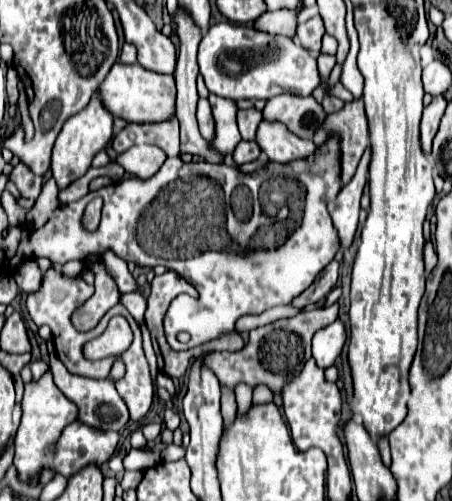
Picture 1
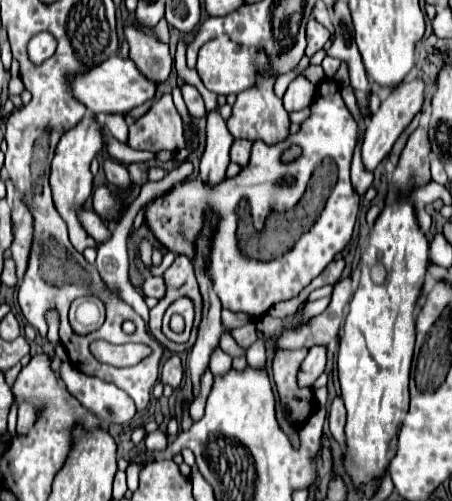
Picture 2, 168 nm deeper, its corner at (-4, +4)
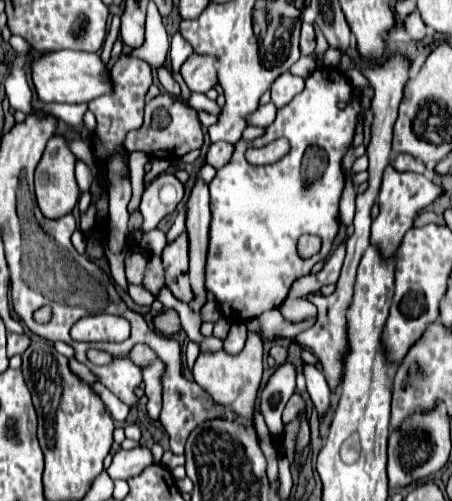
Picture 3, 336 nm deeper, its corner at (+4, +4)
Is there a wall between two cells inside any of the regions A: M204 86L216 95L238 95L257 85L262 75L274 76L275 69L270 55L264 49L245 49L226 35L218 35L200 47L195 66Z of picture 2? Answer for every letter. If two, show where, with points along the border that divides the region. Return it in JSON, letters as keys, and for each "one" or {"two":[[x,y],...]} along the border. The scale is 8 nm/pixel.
{"A":"one"}

